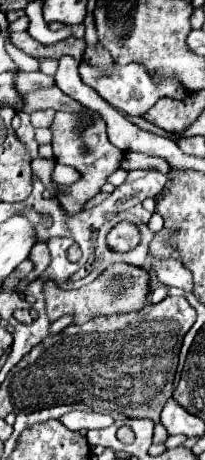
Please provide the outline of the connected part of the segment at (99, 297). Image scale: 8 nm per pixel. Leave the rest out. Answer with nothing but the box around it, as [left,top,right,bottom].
[43,263,149,325]

